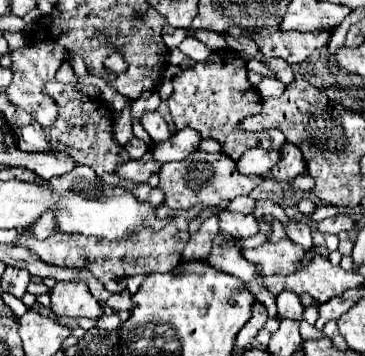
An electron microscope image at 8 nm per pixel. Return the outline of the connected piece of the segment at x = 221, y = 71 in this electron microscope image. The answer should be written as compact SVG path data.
M214 55L212 59L198 61L190 71L178 73L172 79L174 93L168 99L176 131L184 127L196 129L204 139L216 139L226 155L237 161L248 149L260 147L266 150L278 150L286 138L278 129L269 129L252 133L240 129L242 119L260 113L262 99L252 83L248 81L248 59L234 55Z

